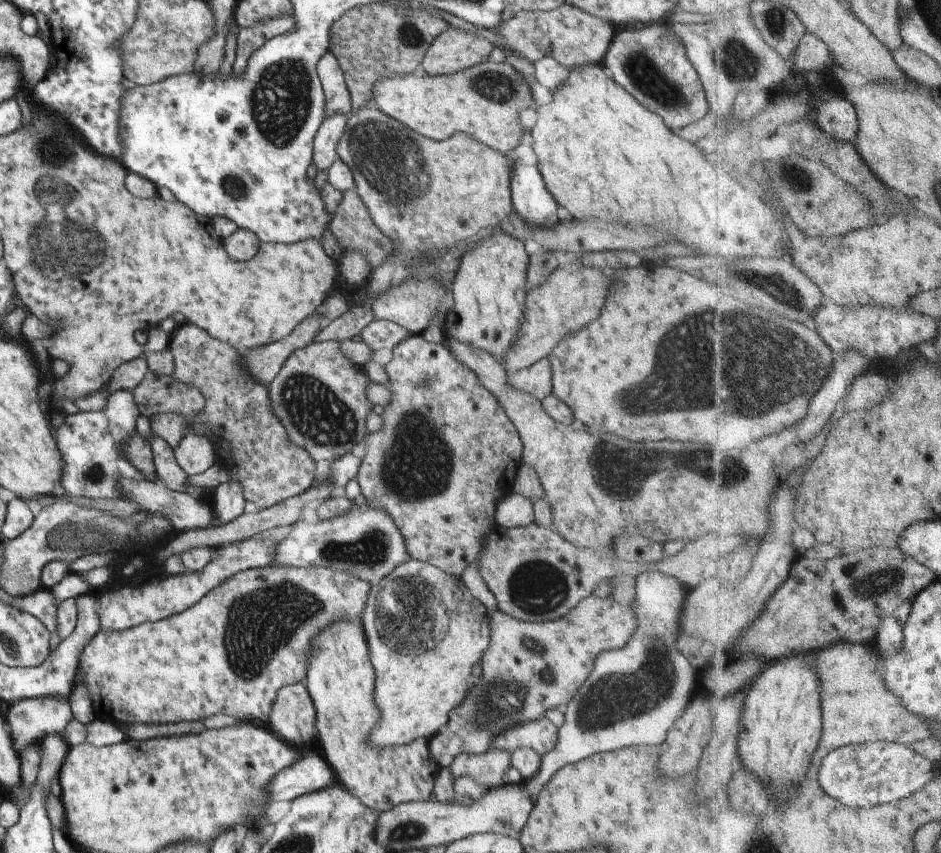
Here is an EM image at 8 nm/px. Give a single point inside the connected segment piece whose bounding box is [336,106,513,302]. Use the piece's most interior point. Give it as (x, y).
(428, 197)

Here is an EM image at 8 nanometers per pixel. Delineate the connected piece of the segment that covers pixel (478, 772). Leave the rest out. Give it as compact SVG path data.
M492 747L484 754L460 754L449 768L454 779L458 776L470 776L482 786L491 788L506 784L505 774L510 765L511 753Z

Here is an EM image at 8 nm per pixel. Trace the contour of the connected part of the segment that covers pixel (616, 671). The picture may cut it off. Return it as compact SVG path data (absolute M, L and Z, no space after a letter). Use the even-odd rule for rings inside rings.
M651 570L639 573L636 576L636 600L630 608L636 614L636 634L628 640L626 646L616 650L602 650L594 658L594 666L586 682L582 684L577 694L567 704L564 724L559 727L559 738L556 746L541 757L541 767L536 776L528 780L524 789L532 796L532 802L537 805L537 797L542 786L554 776L563 766L574 764L586 757L604 751L612 751L629 746L656 746L661 745L667 737L668 731L684 710L697 690L697 676L699 668L691 665L690 661L680 654L677 646L680 633L680 614L683 603L690 594L684 584L680 584L674 576L659 571Z

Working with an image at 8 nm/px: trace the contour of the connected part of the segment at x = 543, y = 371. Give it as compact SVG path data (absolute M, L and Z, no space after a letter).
M542 358L522 370L508 374L506 380L510 388L532 394L540 401L552 392L552 368L548 358Z

